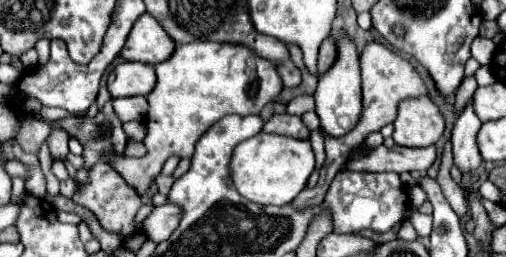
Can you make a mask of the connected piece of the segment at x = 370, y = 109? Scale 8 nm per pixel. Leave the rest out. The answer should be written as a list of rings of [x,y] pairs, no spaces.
[[[372,41],[372,43],[366,43],[364,45],[364,49],[360,53],[360,69],[362,69],[362,119],[360,119],[360,123],[356,125],[354,131],[350,131],[348,135],[338,137],[338,139],[334,139],[334,137],[323,133],[326,163],[322,167],[322,171],[320,171],[320,181],[318,181],[318,185],[314,189],[304,189],[292,201],[292,207],[296,207],[296,209],[306,209],[310,205],[318,205],[320,201],[324,201],[324,193],[328,191],[328,185],[332,183],[332,177],[344,167],[344,161],[348,159],[348,153],[354,147],[358,147],[368,133],[380,131],[384,125],[394,123],[400,101],[428,95],[428,89],[426,89],[422,77],[418,75],[418,71],[412,67],[412,63],[408,59],[404,59],[402,55],[394,53],[392,49],[388,49],[382,43],[374,43]]]

